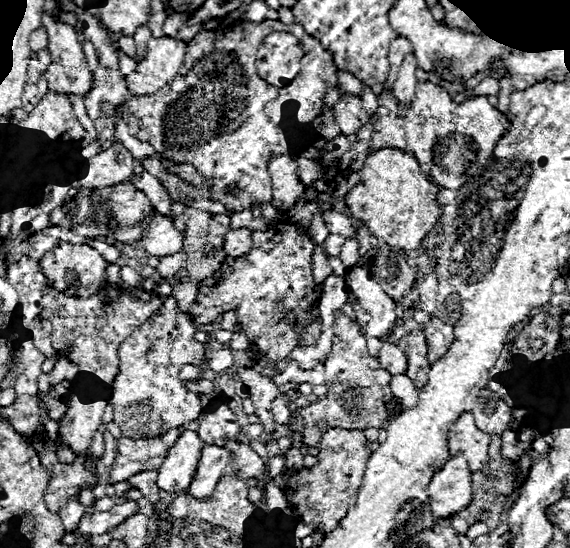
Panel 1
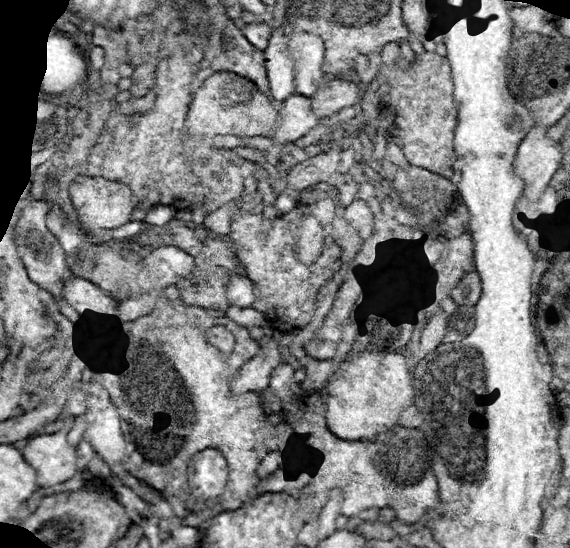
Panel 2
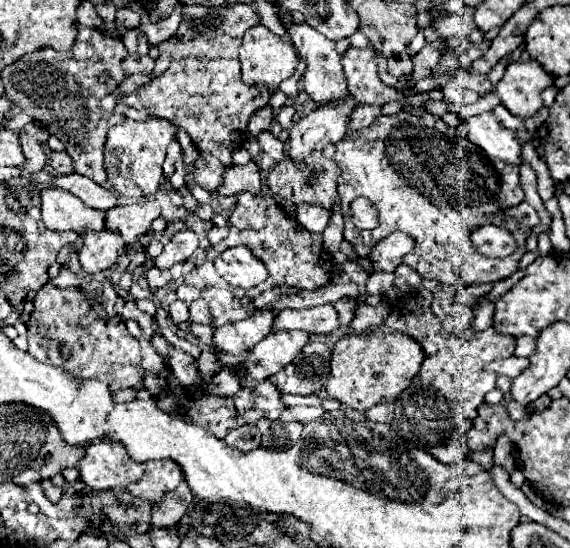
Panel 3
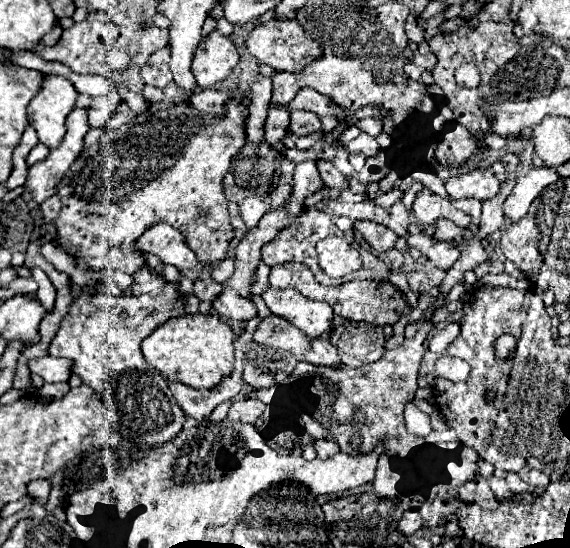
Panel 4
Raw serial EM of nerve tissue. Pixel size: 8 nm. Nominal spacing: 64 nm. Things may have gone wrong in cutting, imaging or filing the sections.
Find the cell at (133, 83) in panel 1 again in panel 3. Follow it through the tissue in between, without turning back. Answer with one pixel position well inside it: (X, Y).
(483, 131)

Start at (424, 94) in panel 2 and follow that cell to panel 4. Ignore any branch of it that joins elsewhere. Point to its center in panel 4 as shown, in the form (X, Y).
(542, 416)

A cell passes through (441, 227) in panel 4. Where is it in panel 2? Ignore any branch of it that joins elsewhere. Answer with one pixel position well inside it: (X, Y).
(332, 96)

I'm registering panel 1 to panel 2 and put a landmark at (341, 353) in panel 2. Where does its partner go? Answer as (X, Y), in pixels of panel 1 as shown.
(351, 226)

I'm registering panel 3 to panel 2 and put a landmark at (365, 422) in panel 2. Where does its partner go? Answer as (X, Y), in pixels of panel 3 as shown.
(400, 376)

